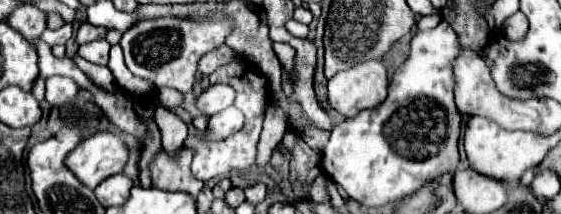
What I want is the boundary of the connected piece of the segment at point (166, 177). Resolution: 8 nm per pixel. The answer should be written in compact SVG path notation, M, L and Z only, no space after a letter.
M183 149L179 161L173 161L163 151L151 161L151 173L153 173L153 185L161 189L187 191L191 195L197 195L205 187L205 183L195 179L189 171L189 151L187 149Z

